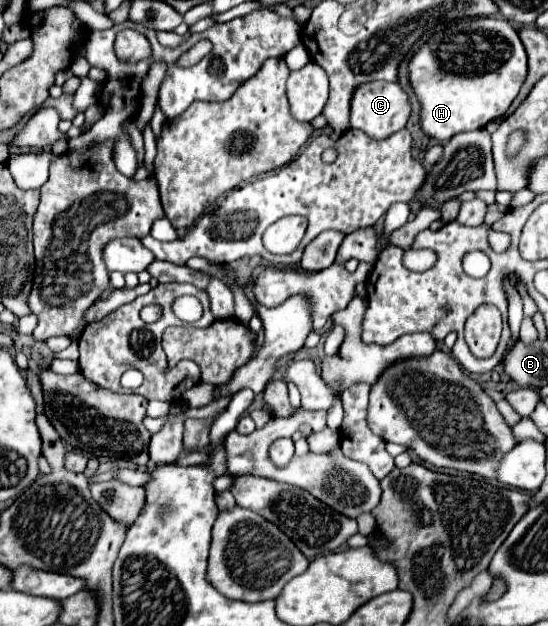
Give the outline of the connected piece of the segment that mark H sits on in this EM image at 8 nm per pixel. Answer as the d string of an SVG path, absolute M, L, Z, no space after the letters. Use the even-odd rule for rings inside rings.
M500 16L458 20L444 30L436 30L408 62L408 82L420 102L420 128L424 136L442 144L458 132L484 128L488 122L504 116L512 100L518 96L524 78L526 50L512 24Z

